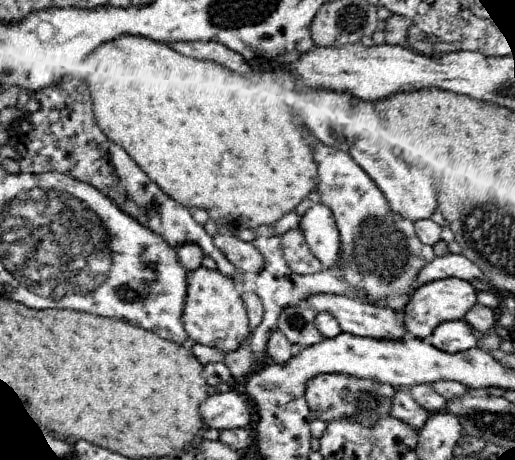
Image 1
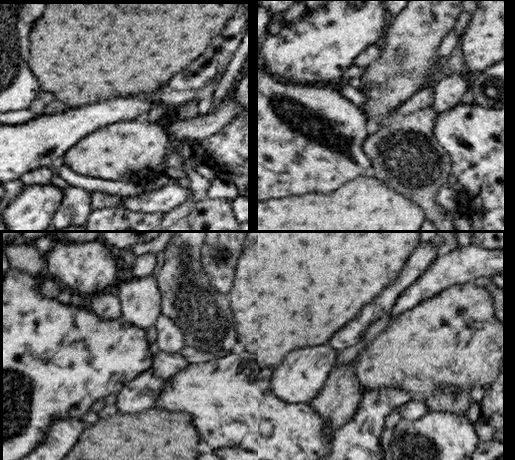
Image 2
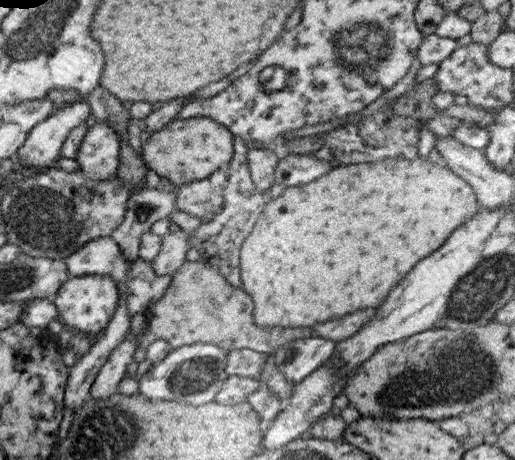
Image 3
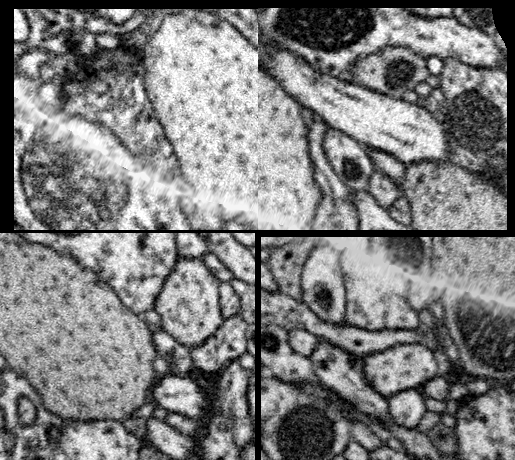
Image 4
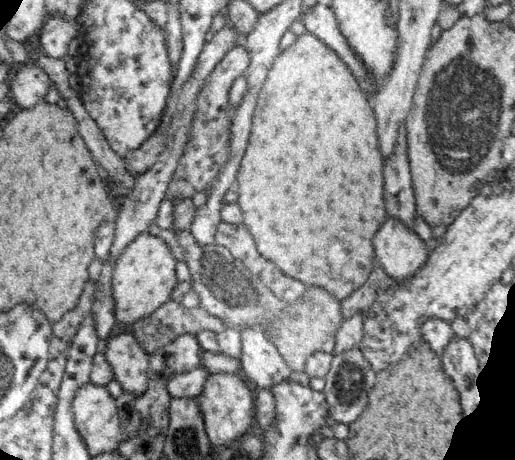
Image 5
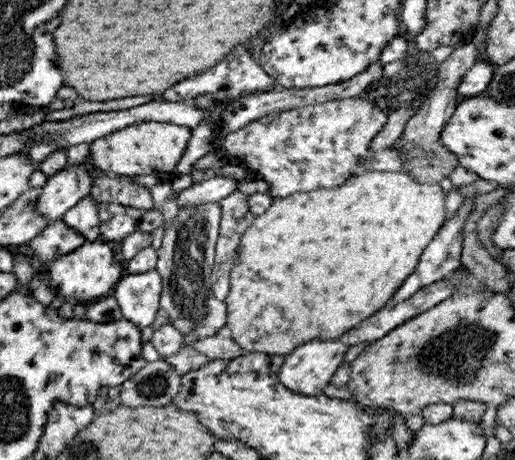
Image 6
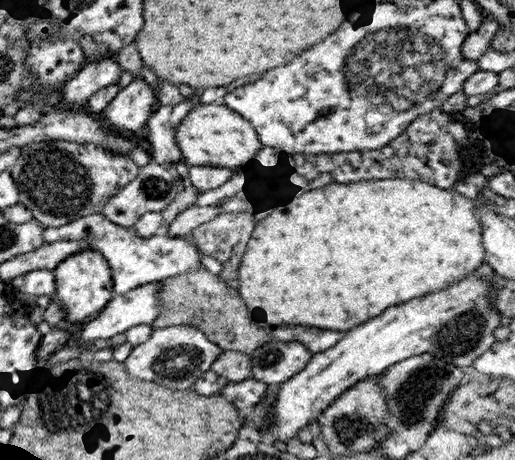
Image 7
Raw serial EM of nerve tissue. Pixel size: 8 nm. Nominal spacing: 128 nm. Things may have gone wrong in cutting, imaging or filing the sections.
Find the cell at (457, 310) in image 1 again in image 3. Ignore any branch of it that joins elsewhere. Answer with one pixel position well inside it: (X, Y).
(88, 303)

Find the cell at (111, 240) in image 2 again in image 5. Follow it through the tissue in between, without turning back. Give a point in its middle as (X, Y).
(144, 420)

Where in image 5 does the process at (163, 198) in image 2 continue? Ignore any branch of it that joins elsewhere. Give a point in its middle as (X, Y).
(262, 44)

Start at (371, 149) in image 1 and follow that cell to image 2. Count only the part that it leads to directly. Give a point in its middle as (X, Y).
(140, 394)

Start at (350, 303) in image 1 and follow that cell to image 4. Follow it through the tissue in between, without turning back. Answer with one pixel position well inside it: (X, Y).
(342, 372)

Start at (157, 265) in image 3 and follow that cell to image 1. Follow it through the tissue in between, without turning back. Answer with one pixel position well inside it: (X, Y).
(244, 255)

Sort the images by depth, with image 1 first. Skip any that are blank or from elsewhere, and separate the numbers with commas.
1, 4, 7, 3, 5, 6, 2

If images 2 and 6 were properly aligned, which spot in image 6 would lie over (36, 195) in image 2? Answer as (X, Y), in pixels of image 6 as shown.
(46, 191)

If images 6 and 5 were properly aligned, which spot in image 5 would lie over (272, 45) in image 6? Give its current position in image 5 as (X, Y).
(99, 133)

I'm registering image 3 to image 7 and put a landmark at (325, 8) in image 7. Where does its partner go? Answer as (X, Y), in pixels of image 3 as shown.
(283, 0)

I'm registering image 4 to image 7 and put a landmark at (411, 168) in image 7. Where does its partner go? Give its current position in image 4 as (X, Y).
(146, 123)

